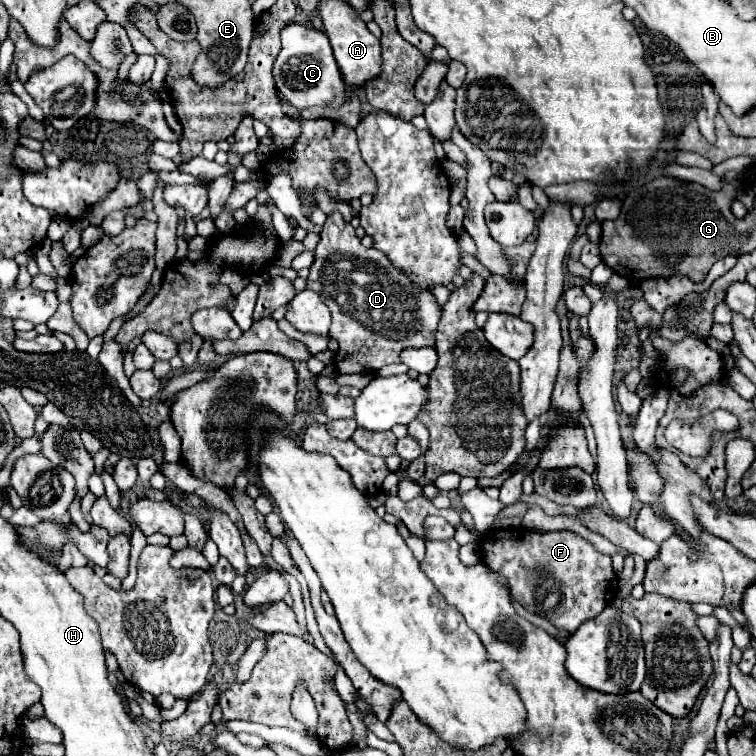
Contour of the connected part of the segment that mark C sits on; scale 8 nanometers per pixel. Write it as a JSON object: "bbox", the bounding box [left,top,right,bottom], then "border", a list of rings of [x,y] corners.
{"bbox":[273,24,345,108],"border":[[[287,24],[281,30],[283,48],[273,66],[275,86],[281,98],[285,98],[295,108],[309,108],[309,106],[341,106],[345,98],[345,82],[343,74],[335,62],[331,44],[327,36],[311,26],[303,24]]]}

